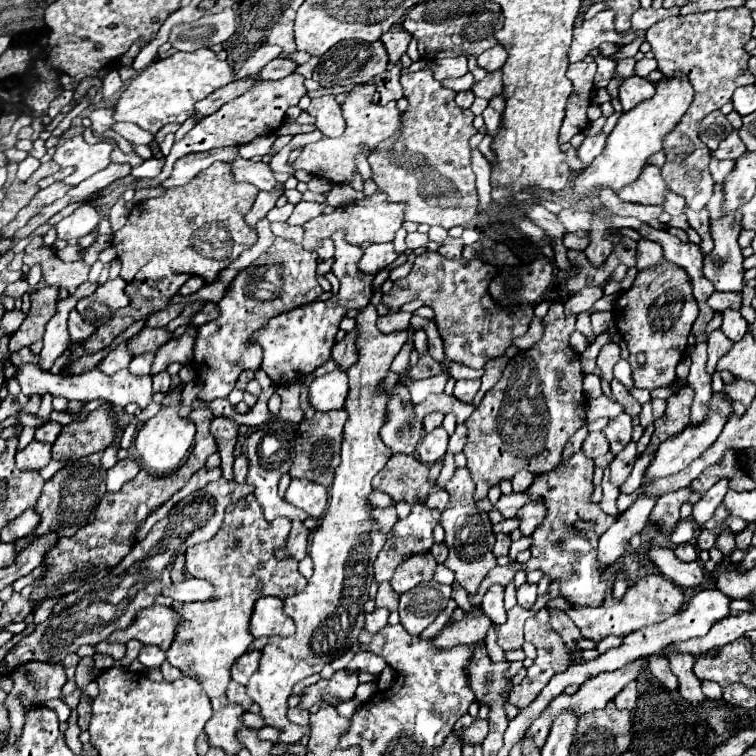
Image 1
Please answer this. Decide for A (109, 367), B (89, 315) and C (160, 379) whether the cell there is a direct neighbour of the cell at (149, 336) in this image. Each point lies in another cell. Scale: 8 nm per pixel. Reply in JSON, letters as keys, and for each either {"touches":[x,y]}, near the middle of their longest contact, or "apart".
{"A":{"touches":[128,349]},"B":"apart","C":"apart"}

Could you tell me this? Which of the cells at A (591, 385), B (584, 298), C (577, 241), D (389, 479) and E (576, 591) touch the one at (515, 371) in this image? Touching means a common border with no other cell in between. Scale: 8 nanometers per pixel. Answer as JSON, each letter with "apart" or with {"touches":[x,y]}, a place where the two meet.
{"A":{"touches":[582,387]},"B":{"touches":[566,312]},"C":"apart","D":"apart","E":{"touches":[549,470]}}

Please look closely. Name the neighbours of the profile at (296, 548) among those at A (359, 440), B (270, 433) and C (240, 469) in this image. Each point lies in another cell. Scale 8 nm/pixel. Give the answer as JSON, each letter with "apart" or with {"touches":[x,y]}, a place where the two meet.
{"A":{"touches":[308,543]},"B":{"touches":[298,520]},"C":"apart"}

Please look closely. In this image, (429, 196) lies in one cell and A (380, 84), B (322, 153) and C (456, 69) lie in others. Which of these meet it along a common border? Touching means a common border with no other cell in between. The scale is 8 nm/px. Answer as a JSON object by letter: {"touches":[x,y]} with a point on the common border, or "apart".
{"A":{"touches":[401,85]},"B":{"touches":[389,138]},"C":{"touches":[433,75]}}

